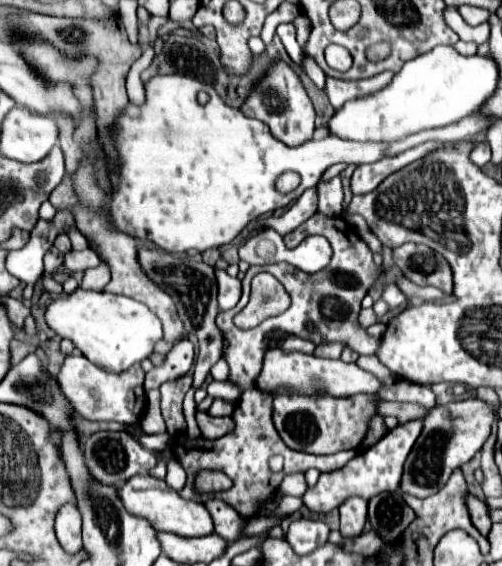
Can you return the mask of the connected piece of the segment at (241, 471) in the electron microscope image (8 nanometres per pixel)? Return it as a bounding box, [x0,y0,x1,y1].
[170,388,358,518]

